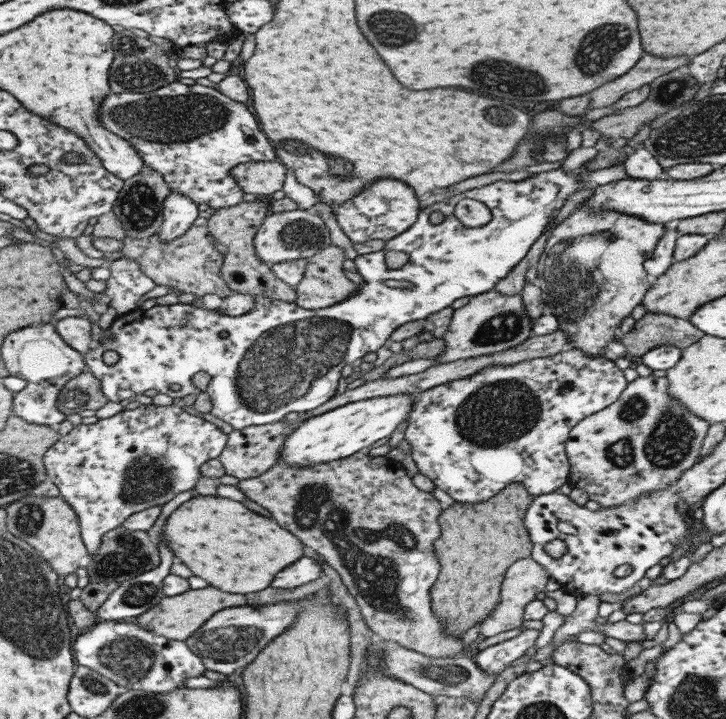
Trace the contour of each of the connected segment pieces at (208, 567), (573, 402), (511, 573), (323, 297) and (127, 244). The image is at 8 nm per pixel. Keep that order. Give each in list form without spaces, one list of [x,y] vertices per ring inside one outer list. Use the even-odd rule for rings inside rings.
[[[195,494],[195,498],[181,503],[165,519],[161,534],[174,558],[181,558],[193,576],[231,594],[249,594],[267,588],[279,570],[304,554],[304,544],[295,535],[269,518],[249,512],[239,502],[218,495]]]
[[[567,347],[563,352],[557,352],[553,356],[532,358],[532,360],[513,364],[512,366],[484,367],[479,372],[471,374],[471,376],[447,381],[429,388],[429,390],[417,393],[417,396],[413,398],[413,404],[411,404],[411,412],[407,416],[407,426],[403,430],[403,438],[409,442],[411,458],[418,472],[423,476],[427,476],[435,487],[443,490],[454,502],[471,504],[473,502],[485,502],[491,496],[495,496],[499,490],[503,490],[507,484],[513,484],[513,482],[519,482],[519,485],[527,490],[527,494],[536,497],[540,494],[553,492],[562,484],[568,483],[570,468],[566,452],[564,451],[564,442],[567,440],[569,430],[586,416],[595,414],[595,412],[613,404],[619,398],[619,394],[622,394],[625,386],[627,386],[627,381],[622,371],[614,366],[613,361],[605,358],[603,355],[597,356],[597,358],[589,358],[581,350]]]
[[[530,556],[512,562],[507,568],[504,580],[500,585],[499,603],[479,625],[479,634],[486,639],[519,627],[525,606],[535,599],[536,593],[545,592],[544,588],[549,579],[547,572],[541,566],[538,566],[537,562]]]
[[[330,243],[327,248],[315,252],[313,256],[309,256],[306,260],[305,272],[303,272],[301,280],[293,287],[295,292],[294,303],[299,306],[299,308],[305,310],[325,308],[347,299],[347,297],[357,291],[357,284],[351,282],[351,280],[343,274],[341,263],[343,263],[345,257],[344,251],[341,248]]]
[[[191,226],[183,232],[183,235],[177,236],[169,241],[159,241],[158,234],[153,234],[147,238],[136,239],[131,237],[123,237],[123,243],[119,250],[120,258],[129,258],[139,266],[139,270],[148,276],[156,285],[169,286],[177,289],[180,293],[189,292],[201,298],[204,294],[217,294],[221,299],[231,295],[230,289],[220,277],[220,268],[222,265],[222,256],[213,247],[213,238],[208,236],[208,230],[203,226]]]

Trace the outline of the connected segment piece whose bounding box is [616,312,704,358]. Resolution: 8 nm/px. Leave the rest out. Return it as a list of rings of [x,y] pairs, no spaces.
[[[651,314],[634,321],[627,334],[617,335],[616,339],[624,346],[627,358],[641,356],[649,349],[661,344],[673,345],[681,350],[697,342],[703,336],[689,321],[669,314]]]

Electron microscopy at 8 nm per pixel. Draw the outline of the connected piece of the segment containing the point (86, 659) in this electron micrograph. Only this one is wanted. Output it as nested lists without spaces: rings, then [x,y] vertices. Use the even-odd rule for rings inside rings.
[[[103,621],[93,624],[89,630],[79,634],[73,642],[73,656],[77,664],[97,671],[125,690],[145,690],[147,692],[167,693],[183,688],[183,679],[204,675],[219,681],[226,675],[206,670],[201,659],[184,642],[168,640],[139,629],[136,623]]]

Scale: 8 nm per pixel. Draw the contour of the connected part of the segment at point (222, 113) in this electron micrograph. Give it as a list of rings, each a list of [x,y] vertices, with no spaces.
[[[175,80],[170,82],[166,86],[160,87],[159,89],[153,90],[149,93],[122,93],[122,94],[107,94],[107,97],[103,100],[102,106],[100,107],[98,118],[100,121],[100,126],[106,128],[108,132],[112,134],[119,135],[119,137],[129,141],[134,147],[135,152],[138,153],[139,158],[143,165],[149,166],[151,169],[159,172],[163,181],[167,183],[170,191],[175,191],[175,193],[181,193],[185,197],[191,199],[195,204],[207,204],[209,208],[217,209],[219,207],[231,207],[235,206],[237,203],[241,202],[243,196],[243,191],[235,183],[235,179],[231,177],[231,169],[235,166],[243,165],[247,162],[269,162],[275,161],[276,157],[273,153],[272,147],[270,146],[270,141],[267,137],[259,132],[259,126],[253,118],[253,114],[247,111],[245,104],[241,102],[234,102],[220,94],[217,90],[213,88],[207,88],[207,86],[199,86],[199,84],[192,82],[191,86],[185,86],[185,84]]]

